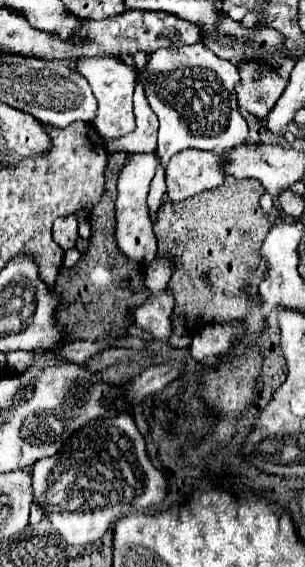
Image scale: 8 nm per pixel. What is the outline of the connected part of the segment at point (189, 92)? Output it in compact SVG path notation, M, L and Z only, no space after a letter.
M204 43L184 45L180 49L156 49L148 57L144 71L138 73L138 81L142 81L148 105L156 113L160 123L158 147L154 153L162 161L162 169L166 169L170 157L178 151L202 149L222 153L222 149L232 149L234 145L242 145L242 141L248 139L248 125L238 111L234 93L234 83L238 83L238 69L230 61L214 55Z

